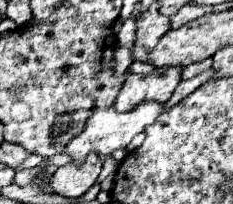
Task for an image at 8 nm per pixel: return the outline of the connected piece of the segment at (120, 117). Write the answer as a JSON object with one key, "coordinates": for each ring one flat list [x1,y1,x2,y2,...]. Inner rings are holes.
{"coordinates":[[146,100,144,104,138,104,138,106,136,106,134,110,130,110,130,112,118,112,114,106,110,106,110,108,106,108,106,110,96,110,96,112,88,118,84,130,82,130,76,138,72,138,72,140,68,142,68,146,66,146,64,152,70,154,76,164,82,164,82,160,86,158,86,154,90,154,90,152,112,154,112,152,118,150,118,148,126,148,126,146,130,144,130,140,132,140,136,134,144,132,144,128,150,126,150,124,154,124,154,120,158,120,158,116,164,114,166,110,168,110,168,108,166,108,166,102,156,102,156,100]]}

